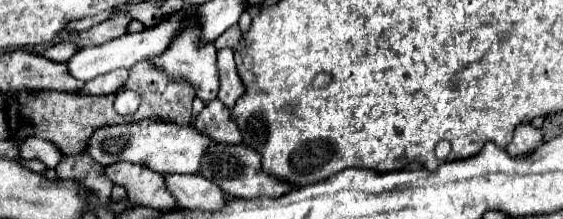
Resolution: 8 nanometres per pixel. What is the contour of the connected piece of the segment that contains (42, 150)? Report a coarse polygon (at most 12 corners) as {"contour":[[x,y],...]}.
{"contour":[[33,136],[19,142],[21,158],[37,158],[55,168],[61,152]]}

